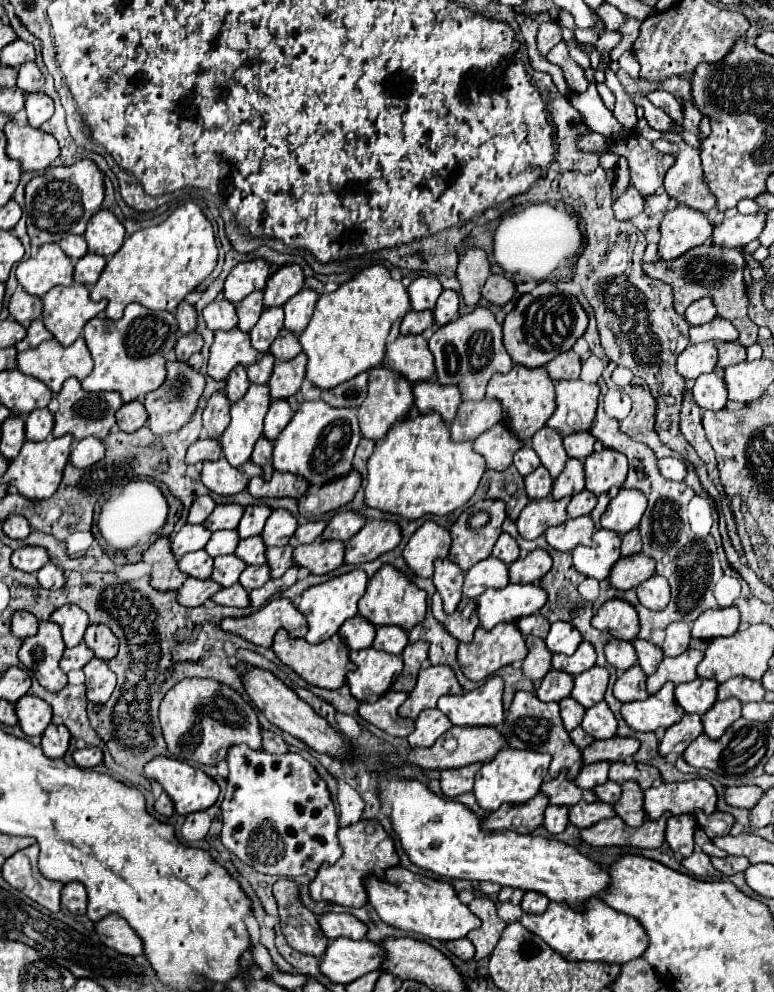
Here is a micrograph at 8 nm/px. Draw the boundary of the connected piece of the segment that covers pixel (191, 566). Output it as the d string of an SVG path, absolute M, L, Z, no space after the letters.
M201 549L201 551L193 551L189 555L183 555L177 561L177 567L187 573L189 577L195 579L209 579L211 571L213 571L213 559Z

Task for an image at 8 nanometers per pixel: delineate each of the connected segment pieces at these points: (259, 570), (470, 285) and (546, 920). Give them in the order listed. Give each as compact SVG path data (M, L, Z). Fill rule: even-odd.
M245 567L245 571L239 577L239 583L245 587L245 591L253 591L255 587L261 587L263 583L269 581L269 567Z
M467 249L461 257L455 277L461 283L461 295L467 305L477 305L481 299L481 289L491 275L487 253L481 249Z
M589 899L589 907L579 913L569 909L567 905L549 903L549 907L539 913L523 913L519 923L541 937L553 951L557 951L567 961L603 961L603 963L627 963L631 959L643 957L647 947L647 935L641 923L633 917L627 917L615 909L611 909L601 899Z

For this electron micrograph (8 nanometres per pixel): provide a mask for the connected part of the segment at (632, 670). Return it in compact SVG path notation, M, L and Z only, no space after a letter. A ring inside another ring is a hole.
M639 665L629 667L617 681L613 687L613 695L617 701L627 703L627 701L641 701L645 699L649 693L645 689L645 681L647 675L641 671Z

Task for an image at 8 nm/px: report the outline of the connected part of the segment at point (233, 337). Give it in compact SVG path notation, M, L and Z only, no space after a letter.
M237 327L229 331L217 331L211 345L211 357L207 375L215 381L223 381L237 365L253 365L257 361L257 351L251 347L249 335Z

